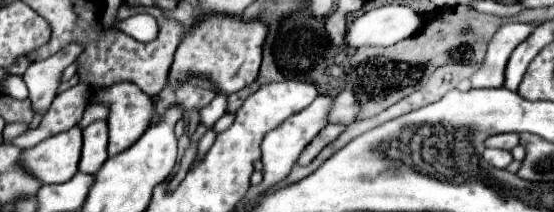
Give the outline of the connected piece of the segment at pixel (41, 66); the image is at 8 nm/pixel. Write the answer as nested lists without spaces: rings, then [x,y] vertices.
[[[73,43],[73,45],[63,47],[57,55],[51,55],[49,59],[29,65],[23,79],[28,87],[33,111],[45,113],[49,109],[53,97],[57,95],[57,87],[61,83],[61,75],[65,71],[65,67],[75,63],[77,57],[81,55],[81,51],[83,51],[83,45]]]

